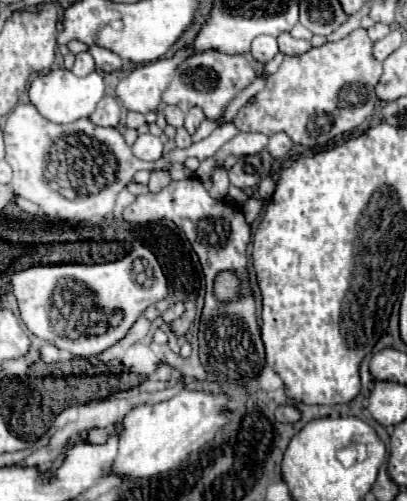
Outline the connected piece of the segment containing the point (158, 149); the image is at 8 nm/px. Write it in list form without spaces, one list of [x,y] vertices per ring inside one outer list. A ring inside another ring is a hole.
[[[141,134],[137,138],[137,142],[133,144],[133,154],[139,158],[139,160],[145,160],[145,162],[155,162],[161,158],[163,154],[163,144],[159,138],[151,136],[151,134]]]

